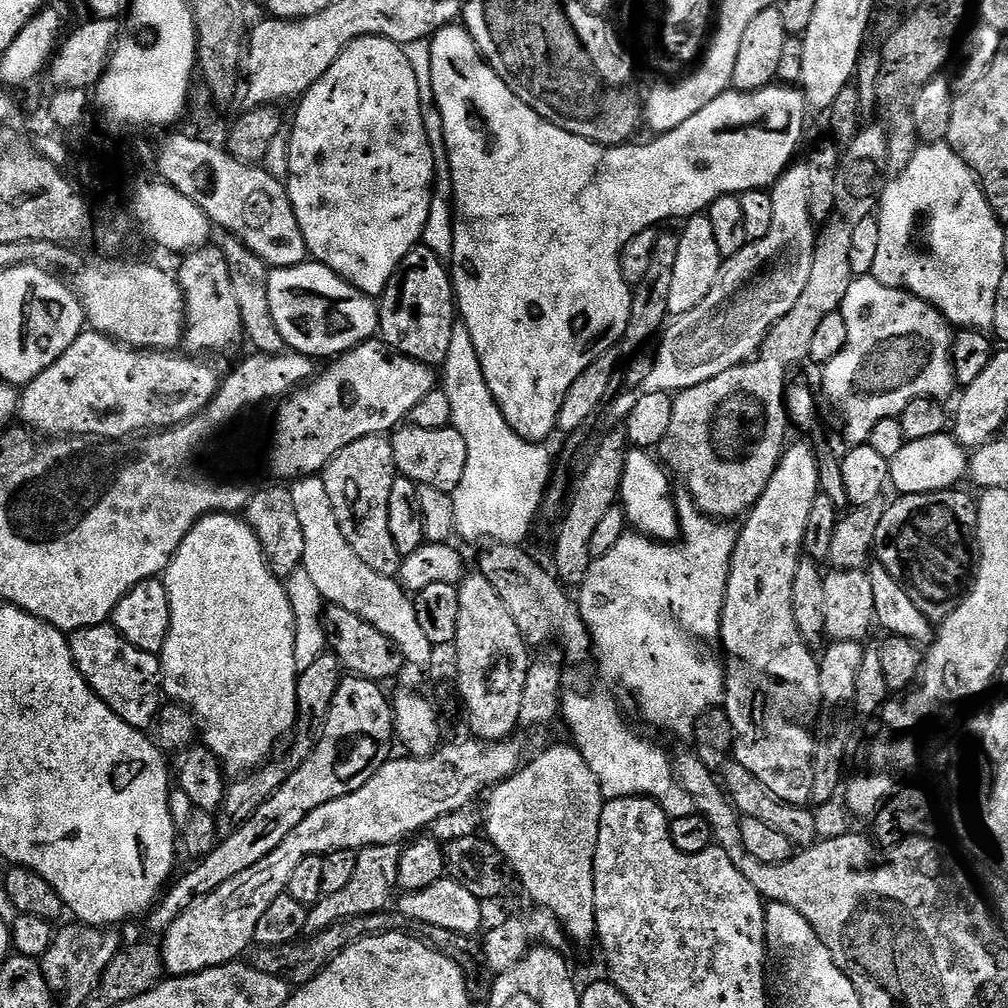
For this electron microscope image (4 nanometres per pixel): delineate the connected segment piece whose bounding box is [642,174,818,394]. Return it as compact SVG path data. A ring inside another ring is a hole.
M785 174L772 185L772 213L767 234L761 240L745 243L744 248L738 250L738 254L727 257L720 265L720 273L716 275L714 286L710 286L710 294L706 294L706 298L702 298L702 302L698 302L694 310L675 317L663 329L659 337L660 345L656 348L656 354L654 353L652 369L650 374L646 375L642 387L644 392L684 392L726 370L738 368L751 361L760 351L765 334L779 320L786 318L790 310L794 310L794 302L802 298L802 290L806 290L806 282L810 280L810 262L814 258L818 235L808 214L806 194L801 184L799 175Z

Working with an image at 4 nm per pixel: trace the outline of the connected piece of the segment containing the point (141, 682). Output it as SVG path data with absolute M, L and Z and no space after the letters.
M108 624L93 628L83 628L71 633L72 657L82 678L94 690L122 722L141 730L157 723L162 709L162 681L160 678L160 658L155 652L143 652L138 646L130 646L126 638L116 633Z

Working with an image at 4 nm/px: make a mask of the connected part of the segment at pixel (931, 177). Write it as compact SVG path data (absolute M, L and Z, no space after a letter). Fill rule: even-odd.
M917 147L907 166L889 179L888 185L883 185L878 196L878 211L874 216L878 234L878 256L874 258L870 275L887 288L908 292L909 295L931 304L949 325L957 329L988 330L994 322L994 298L998 298L998 282L1002 275L1002 224L985 200L979 183L965 175L957 161L941 148Z

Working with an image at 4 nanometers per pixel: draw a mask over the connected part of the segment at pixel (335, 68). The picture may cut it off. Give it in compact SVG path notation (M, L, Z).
M364 36L360 40L353 40L352 45L340 53L339 58L330 66L330 70L326 70L326 74L322 74L322 78L318 78L318 82L314 82L314 86L310 86L310 90L299 97L296 106L296 117L292 120L292 137L288 140L286 187L311 259L325 264L331 272L337 272L356 291L379 298L384 292L384 287L390 282L394 270L402 262L402 258L406 258L406 254L410 254L410 250L421 243L426 218L430 214L434 185L438 180L436 160L432 157L435 156L434 149L428 144L428 135L424 129L425 119L420 110L420 91L414 78L414 70L410 70L410 62L401 45L381 36Z

